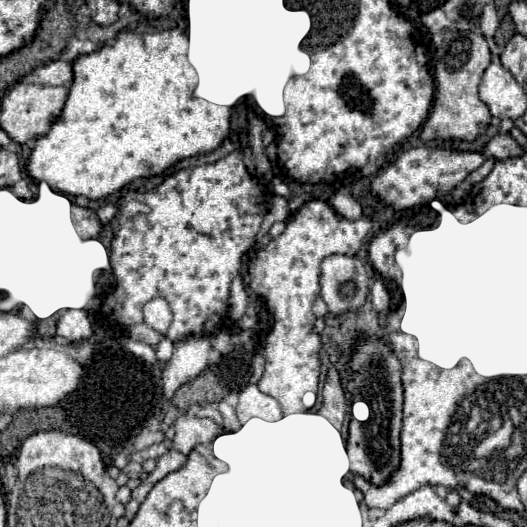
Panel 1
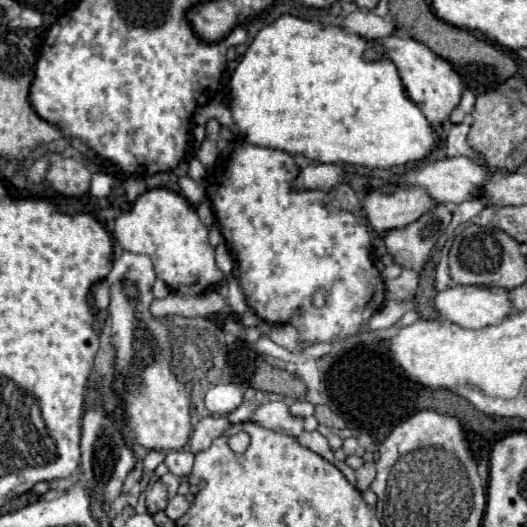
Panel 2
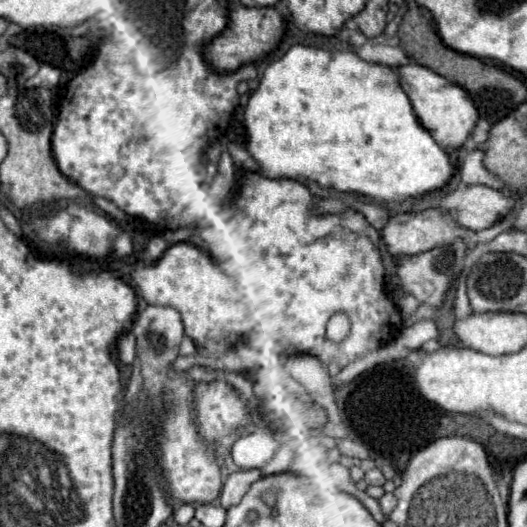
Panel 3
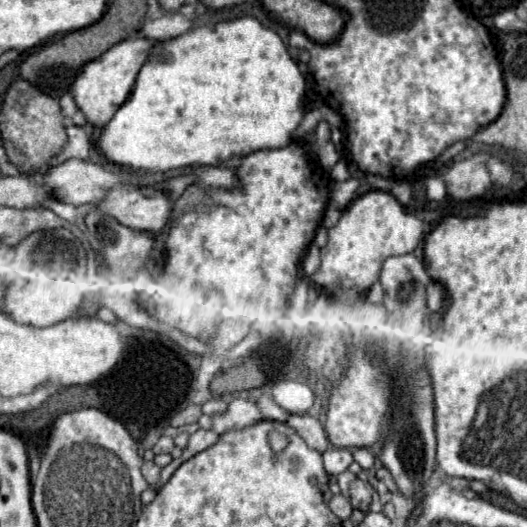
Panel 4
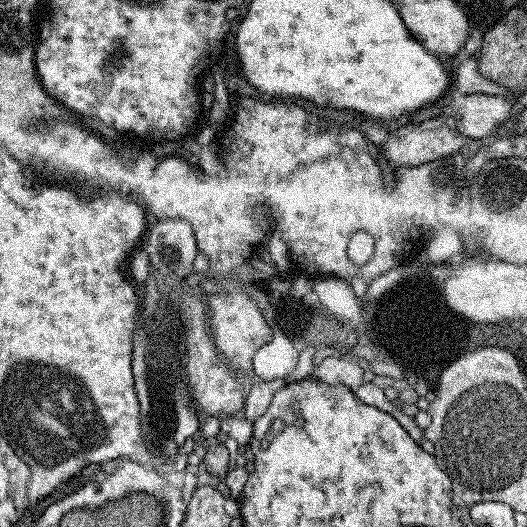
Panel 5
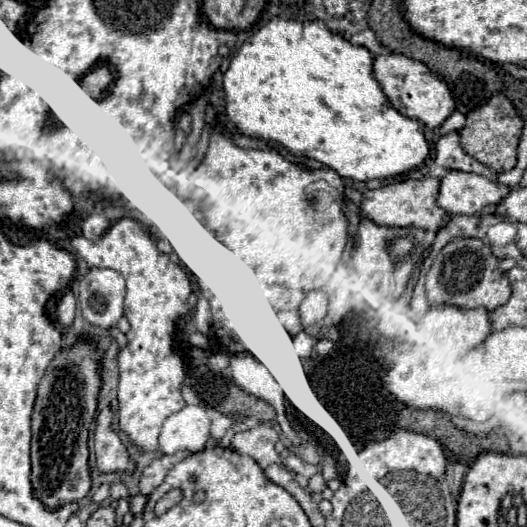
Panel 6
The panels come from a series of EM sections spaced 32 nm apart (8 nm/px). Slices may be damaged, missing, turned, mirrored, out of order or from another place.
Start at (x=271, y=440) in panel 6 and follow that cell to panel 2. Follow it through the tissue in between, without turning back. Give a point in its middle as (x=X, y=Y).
(x=276, y=416)

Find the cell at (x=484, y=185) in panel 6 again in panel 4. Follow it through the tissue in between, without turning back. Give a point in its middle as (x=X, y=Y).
(x=78, y=182)

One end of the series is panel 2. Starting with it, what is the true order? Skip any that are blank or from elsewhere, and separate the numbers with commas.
2, 4, 3, 5, 1, 6

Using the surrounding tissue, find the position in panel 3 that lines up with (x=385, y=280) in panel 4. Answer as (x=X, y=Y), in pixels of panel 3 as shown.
(x=176, y=332)

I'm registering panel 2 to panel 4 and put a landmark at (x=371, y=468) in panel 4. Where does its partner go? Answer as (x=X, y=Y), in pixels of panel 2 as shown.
(x=145, y=470)

